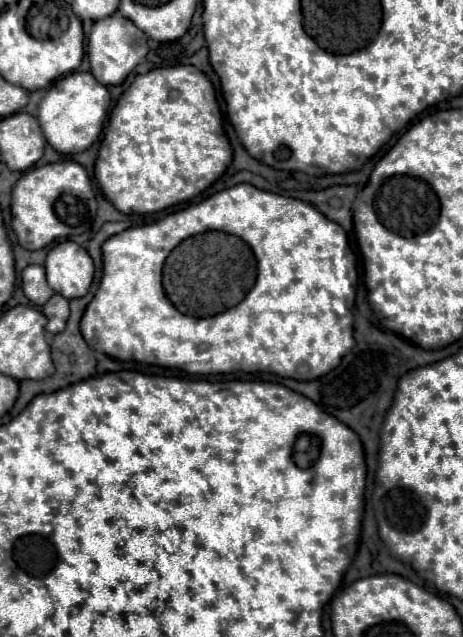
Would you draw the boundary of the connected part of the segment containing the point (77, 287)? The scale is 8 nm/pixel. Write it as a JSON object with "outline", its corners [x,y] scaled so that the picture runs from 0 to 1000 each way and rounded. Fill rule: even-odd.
{"outline":[[[151,375],[121,381],[99,403],[104,447],[143,469],[181,466],[203,435],[203,413],[186,391]]]}

